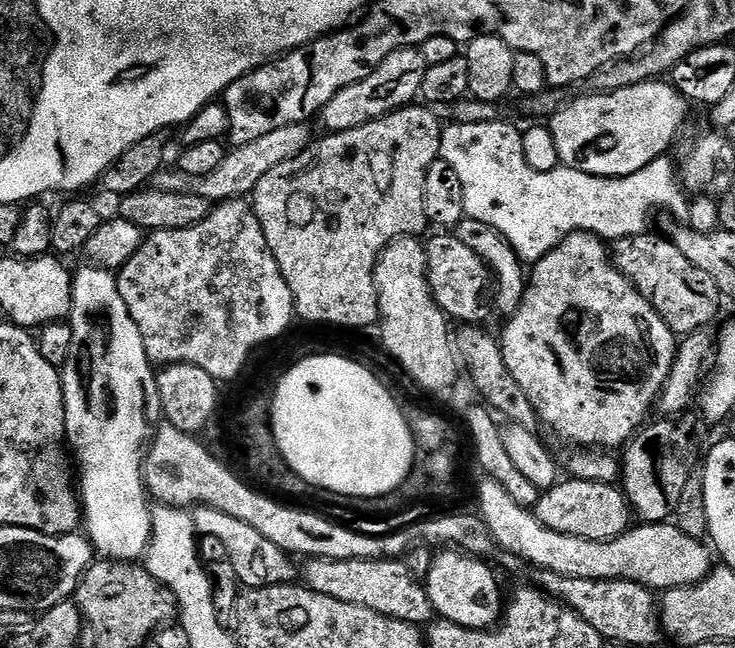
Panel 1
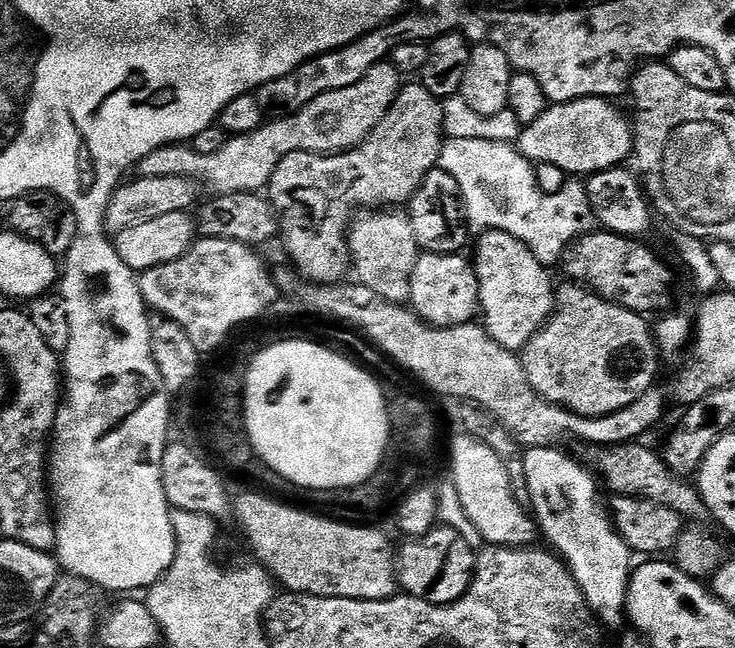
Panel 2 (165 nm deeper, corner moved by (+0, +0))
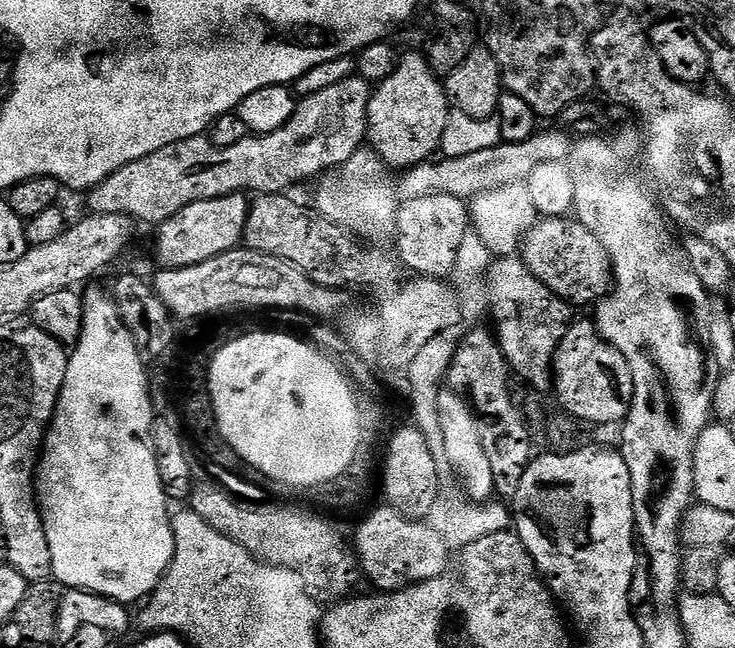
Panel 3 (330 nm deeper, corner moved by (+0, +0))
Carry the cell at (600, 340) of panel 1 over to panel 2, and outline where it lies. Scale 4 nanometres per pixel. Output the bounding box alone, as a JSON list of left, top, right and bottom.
[519,282,658,416]

